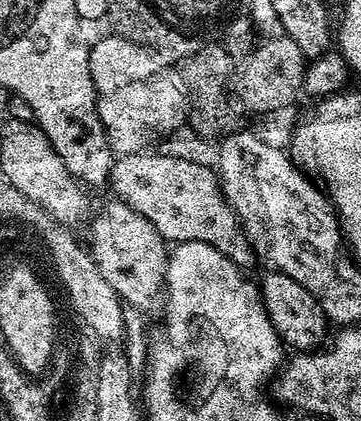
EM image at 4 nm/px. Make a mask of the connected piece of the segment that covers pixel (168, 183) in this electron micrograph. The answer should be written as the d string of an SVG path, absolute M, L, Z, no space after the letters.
M139 152L114 160L108 180L114 196L145 217L166 242L208 244L240 269L247 269L253 260L251 242L224 199L216 170L166 153L151 154L155 153Z

